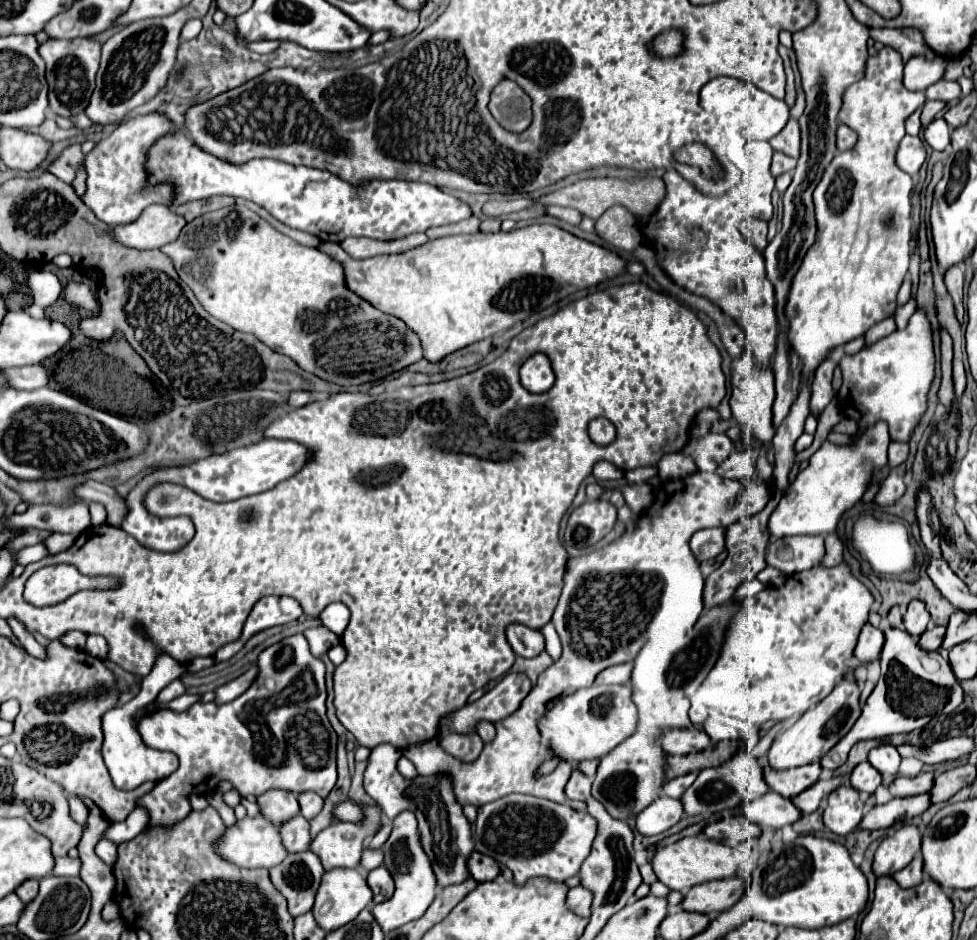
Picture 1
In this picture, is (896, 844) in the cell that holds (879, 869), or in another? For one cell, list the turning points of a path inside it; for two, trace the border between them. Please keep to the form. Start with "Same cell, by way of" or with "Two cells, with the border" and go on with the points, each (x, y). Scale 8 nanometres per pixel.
Same cell, by way of (890, 856)

